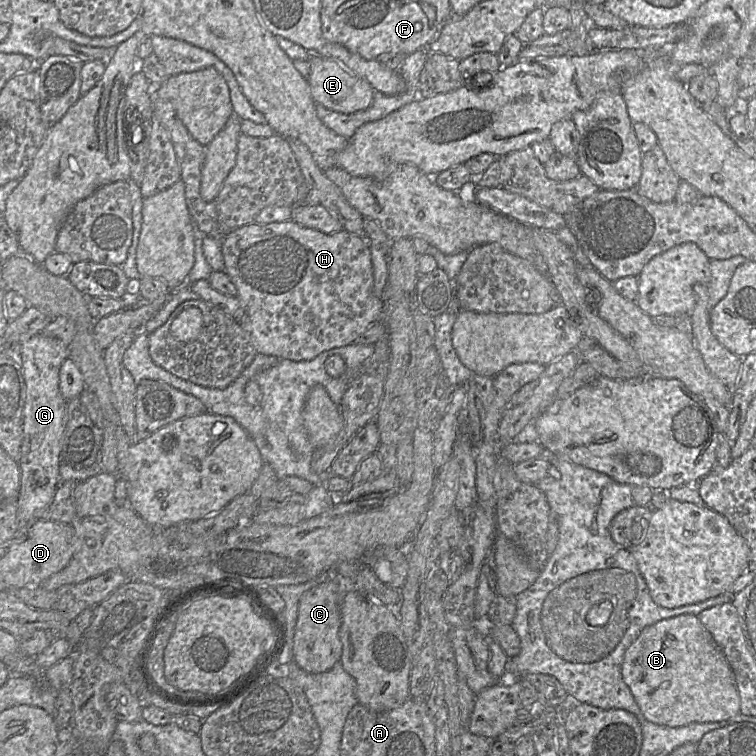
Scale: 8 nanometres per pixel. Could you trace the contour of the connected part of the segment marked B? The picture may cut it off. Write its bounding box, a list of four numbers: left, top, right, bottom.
[621,614,740,726]

